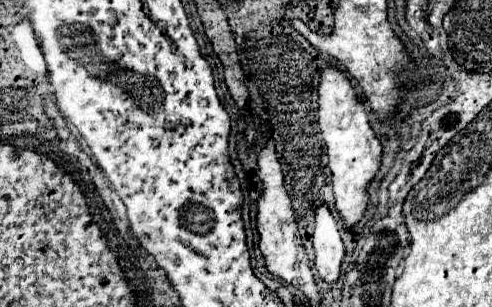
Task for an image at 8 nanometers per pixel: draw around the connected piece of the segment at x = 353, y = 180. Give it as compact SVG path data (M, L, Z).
M326 67L318 87L320 93L320 129L328 147L328 167L332 171L332 187L336 199L336 211L348 231L352 231L368 207L368 185L376 177L382 161L382 145L374 135L362 99L352 83L336 67Z

